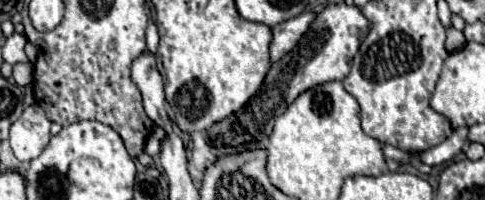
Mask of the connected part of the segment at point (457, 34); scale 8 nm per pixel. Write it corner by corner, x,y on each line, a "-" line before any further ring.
447,29
447,51
459,51
465,45
465,35
457,29

